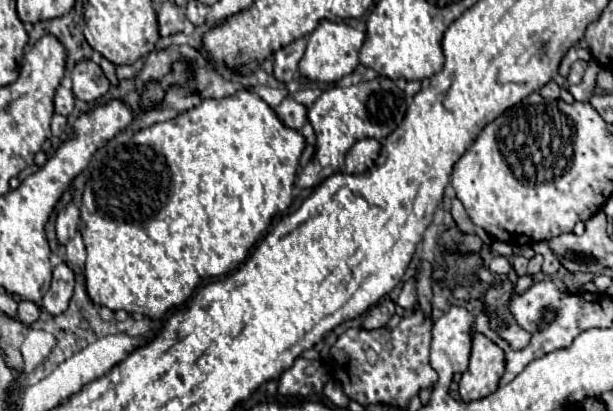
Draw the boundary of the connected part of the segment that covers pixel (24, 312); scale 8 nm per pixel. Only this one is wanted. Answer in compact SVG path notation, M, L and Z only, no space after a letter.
M19 302L17 320L21 324L33 324L39 316L41 316L41 310L39 310L37 304L33 304L33 302Z

